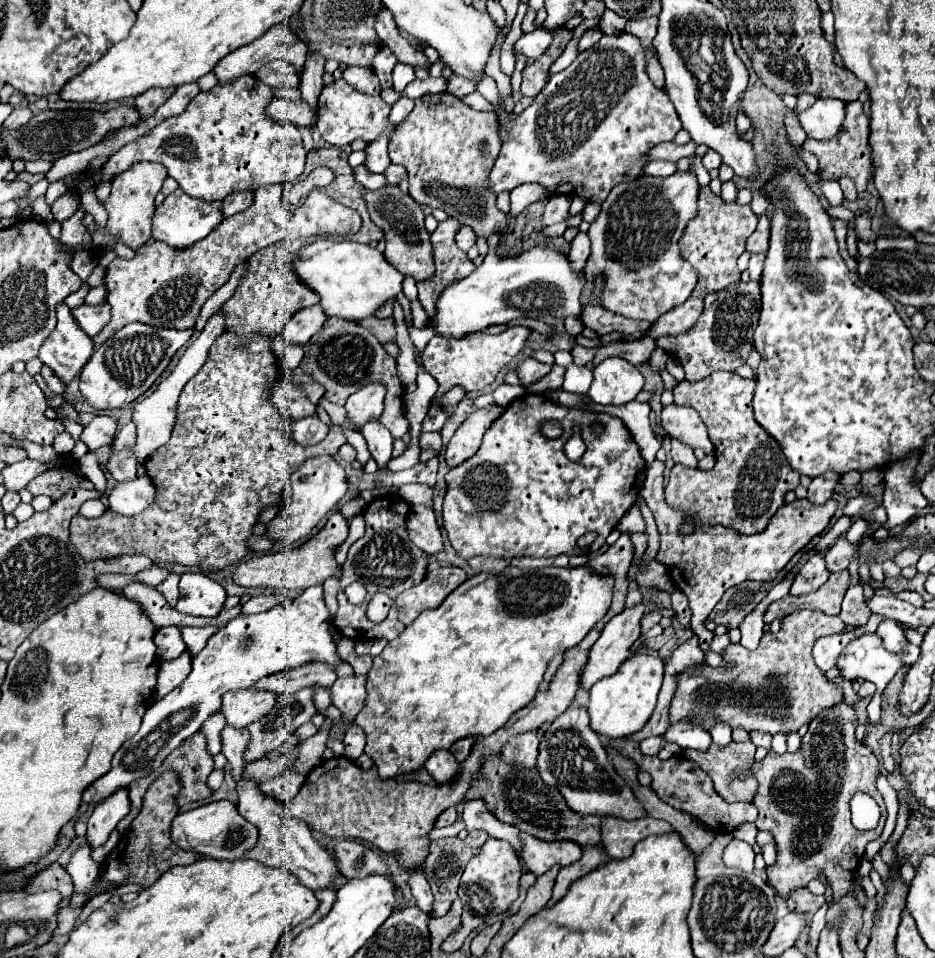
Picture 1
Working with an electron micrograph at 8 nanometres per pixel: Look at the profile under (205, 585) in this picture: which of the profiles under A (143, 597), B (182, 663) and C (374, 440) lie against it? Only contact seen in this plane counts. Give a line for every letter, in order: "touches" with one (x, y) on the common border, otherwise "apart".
A: touches (196, 616)
B: apart
C: apart

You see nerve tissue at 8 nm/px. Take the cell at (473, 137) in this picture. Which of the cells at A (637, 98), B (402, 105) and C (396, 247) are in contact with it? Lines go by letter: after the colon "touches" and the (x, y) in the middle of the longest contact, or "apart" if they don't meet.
A: touches (497, 156)
B: touches (407, 114)
C: touches (413, 199)

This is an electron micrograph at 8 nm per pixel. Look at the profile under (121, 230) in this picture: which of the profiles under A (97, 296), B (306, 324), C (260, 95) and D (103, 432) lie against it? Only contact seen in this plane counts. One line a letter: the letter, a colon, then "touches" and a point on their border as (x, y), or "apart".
A: apart
B: apart
C: touches (142, 161)
D: apart

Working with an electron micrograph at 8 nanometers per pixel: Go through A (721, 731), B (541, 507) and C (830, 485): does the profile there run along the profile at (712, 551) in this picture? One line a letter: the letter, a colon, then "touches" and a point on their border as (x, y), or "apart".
A: apart
B: touches (643, 480)
C: touches (818, 503)

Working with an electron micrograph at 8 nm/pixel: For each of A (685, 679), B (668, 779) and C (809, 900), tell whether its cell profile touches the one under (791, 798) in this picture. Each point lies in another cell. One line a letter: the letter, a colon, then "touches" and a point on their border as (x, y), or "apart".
A: touches (824, 709)
B: touches (757, 811)
C: touches (794, 889)

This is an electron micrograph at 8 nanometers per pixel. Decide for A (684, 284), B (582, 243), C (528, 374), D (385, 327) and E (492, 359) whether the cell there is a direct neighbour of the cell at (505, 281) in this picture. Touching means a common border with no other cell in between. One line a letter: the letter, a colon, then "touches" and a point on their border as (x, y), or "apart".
A: touches (584, 287)
B: touches (572, 265)
C: apart
D: apart
E: touches (461, 336)

